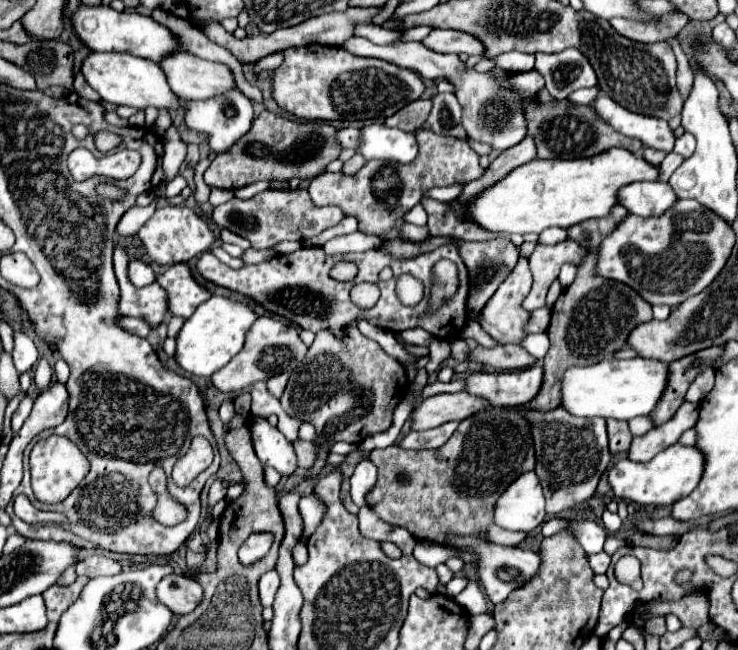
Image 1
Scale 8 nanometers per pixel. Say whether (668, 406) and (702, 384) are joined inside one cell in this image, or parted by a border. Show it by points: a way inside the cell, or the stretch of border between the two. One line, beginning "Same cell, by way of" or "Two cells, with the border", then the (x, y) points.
Two cells, with the border (685, 400), (686, 393), (688, 392), (688, 389), (690, 388), (692, 381), (694, 381), (694, 379), (702, 371), (704, 371), (706, 367), (713, 368)

